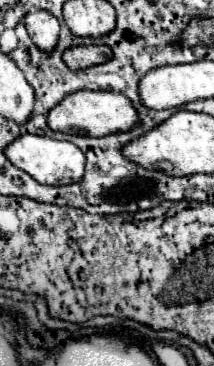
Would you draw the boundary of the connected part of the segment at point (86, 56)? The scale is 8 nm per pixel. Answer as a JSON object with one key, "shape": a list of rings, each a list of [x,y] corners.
{"shape":[[[78,45],[62,53],[62,59],[70,69],[84,69],[90,65],[98,65],[108,61],[110,57],[112,51],[108,45]]]}

